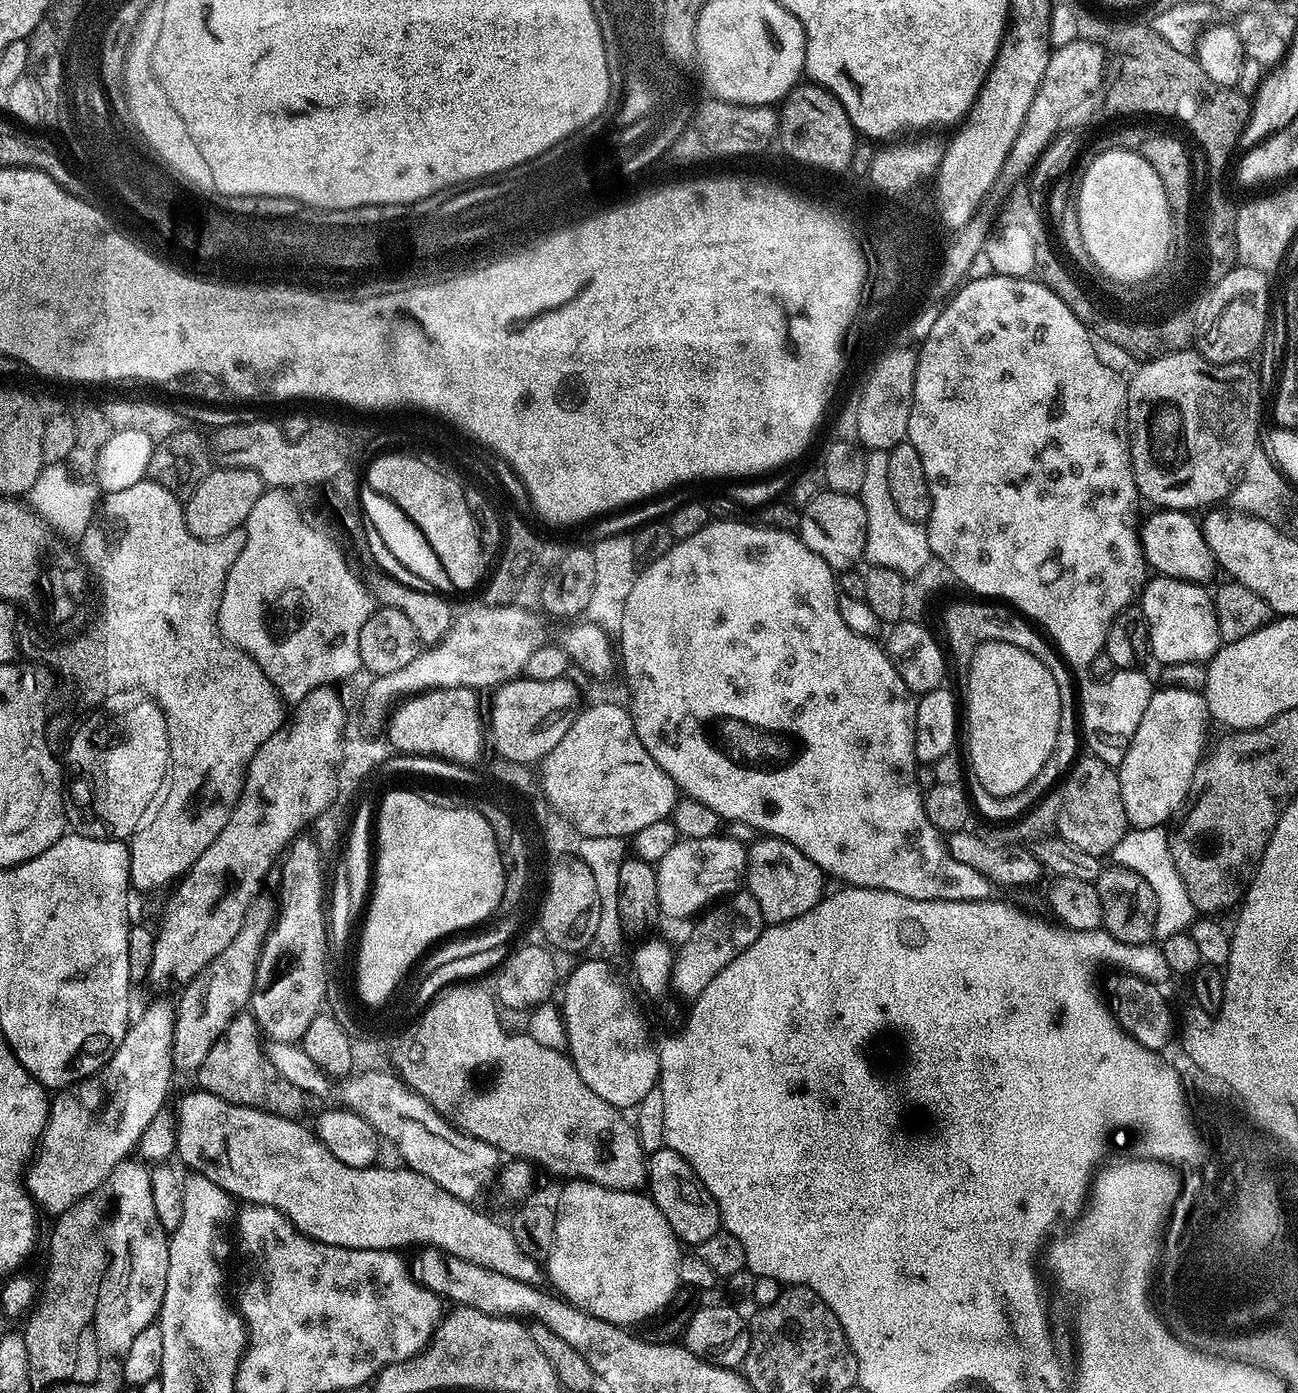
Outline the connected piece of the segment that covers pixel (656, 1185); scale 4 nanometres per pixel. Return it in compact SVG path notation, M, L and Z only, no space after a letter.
M663 1146L658 1151L651 1153L647 1157L646 1163L648 1165L647 1195L651 1196L652 1201L658 1206L658 1210L662 1210L662 1218L666 1218L666 1222L670 1222L670 1230L674 1230L674 1234L681 1245L695 1246L706 1242L706 1238L714 1238L714 1234L721 1231L722 1228L720 1207L716 1199L710 1194L710 1190L706 1190L706 1186L702 1186L702 1178L698 1178L698 1174L694 1174L690 1162L686 1162L686 1158L682 1158L682 1154Z

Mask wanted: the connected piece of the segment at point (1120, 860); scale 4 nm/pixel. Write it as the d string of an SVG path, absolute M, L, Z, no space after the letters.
M1167 827L1159 828L1133 828L1114 846L1110 853L1113 865L1134 870L1134 874L1142 874L1146 878L1150 890L1154 890L1156 899L1156 921L1154 922L1154 937L1157 941L1170 938L1170 934L1178 934L1189 929L1194 917L1197 915L1196 908L1190 902L1190 894L1186 894L1186 886L1182 878L1178 878L1178 870L1174 870L1174 858L1170 854L1170 832Z

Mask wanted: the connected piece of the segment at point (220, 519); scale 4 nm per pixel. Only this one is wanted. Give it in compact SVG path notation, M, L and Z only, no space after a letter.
M213 467L212 471L198 482L194 494L183 501L186 530L194 534L194 538L217 540L234 530L244 527L246 518L250 518L250 510L254 510L254 502L262 498L266 485L262 477L254 474L254 470L241 468Z

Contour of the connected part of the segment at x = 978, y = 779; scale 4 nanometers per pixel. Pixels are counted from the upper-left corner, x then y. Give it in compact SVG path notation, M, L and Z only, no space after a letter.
M987 640L985 644L980 644L974 650L972 660L967 664L966 672L968 672L968 689L965 690L964 696L962 692L962 700L963 703L964 700L968 703L968 756L966 752L966 760L970 765L971 775L973 772L976 775L974 777L975 783L986 786L986 790L990 790L990 794L995 796L1018 794L1018 790L1030 786L1030 782L1034 782L1034 778L1038 778L1042 766L1046 766L1046 758L1050 758L1050 750L1054 750L1056 745L1060 729L1058 682L1054 682L1054 674L1050 674L1050 670L1046 670L1046 666L1042 666L1042 662L1038 662L1038 658L1034 658L1034 654L1022 650L1022 646L1010 646L1010 642L1002 642L1001 640Z

